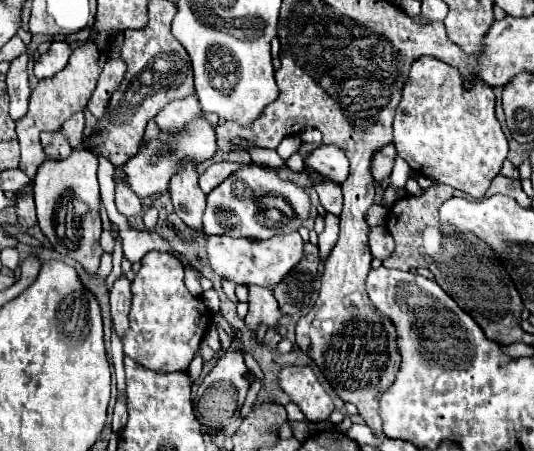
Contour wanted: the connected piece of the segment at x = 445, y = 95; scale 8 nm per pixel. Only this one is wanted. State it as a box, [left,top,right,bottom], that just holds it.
[392,55,508,199]

